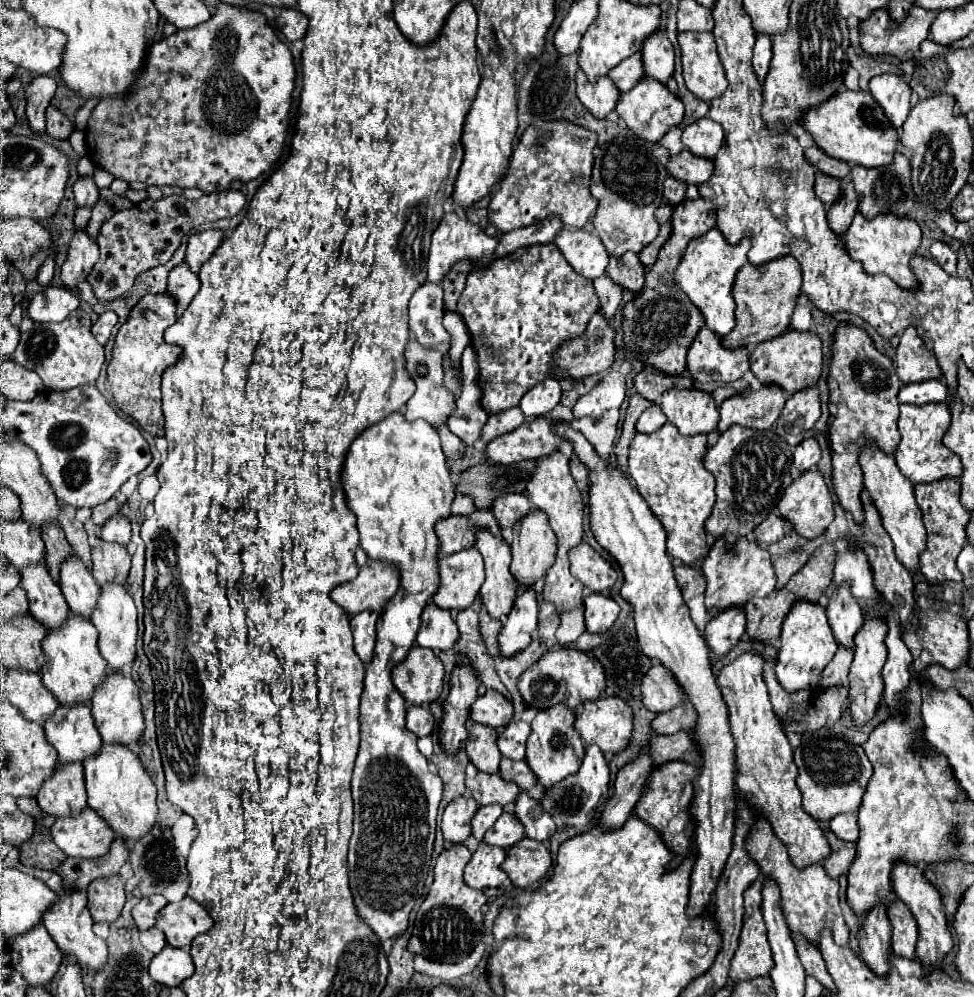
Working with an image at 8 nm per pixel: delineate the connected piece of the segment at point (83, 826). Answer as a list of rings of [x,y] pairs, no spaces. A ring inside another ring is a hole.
[[[84,808],[82,814],[74,818],[60,818],[52,824],[54,844],[72,858],[98,860],[108,854],[116,834],[102,816],[96,816],[92,808]]]

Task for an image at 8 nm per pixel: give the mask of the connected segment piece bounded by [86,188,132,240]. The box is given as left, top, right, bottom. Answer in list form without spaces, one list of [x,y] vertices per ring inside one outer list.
[[[110,188],[100,190],[100,200],[92,208],[92,218],[86,226],[88,236],[92,236],[92,240],[96,240],[98,232],[100,232],[100,224],[104,224],[104,220],[110,220],[116,212],[120,212],[124,208],[132,208],[132,202],[126,196],[116,196],[110,192]]]

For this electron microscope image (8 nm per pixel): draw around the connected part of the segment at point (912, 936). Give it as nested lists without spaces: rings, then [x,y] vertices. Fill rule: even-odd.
[[[900,900],[888,906],[888,918],[894,926],[892,934],[892,950],[900,958],[916,958],[916,940],[918,940],[918,924],[912,916],[910,908]]]

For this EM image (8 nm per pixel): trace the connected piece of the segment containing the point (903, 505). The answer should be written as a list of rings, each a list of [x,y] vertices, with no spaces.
[[[866,448],[860,456],[860,466],[864,472],[864,486],[870,492],[870,498],[882,518],[882,524],[894,542],[898,560],[910,572],[918,572],[920,552],[924,552],[926,548],[926,528],[922,524],[922,512],[914,500],[914,484],[904,478],[902,472],[896,468],[894,456],[880,452],[880,448]]]

